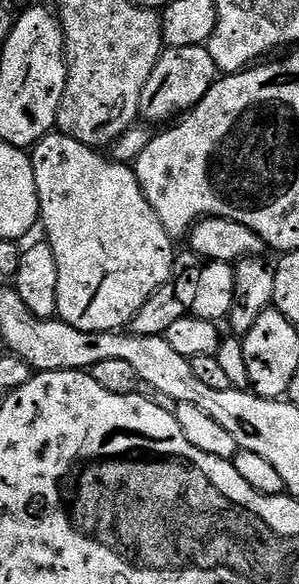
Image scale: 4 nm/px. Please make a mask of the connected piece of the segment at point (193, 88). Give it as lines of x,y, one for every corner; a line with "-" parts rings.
205,46
165,48
146,83
146,91
142,91
140,117
145,122
171,122
193,109
204,98
206,91
210,91
217,79
216,64
214,59
210,59
210,51

